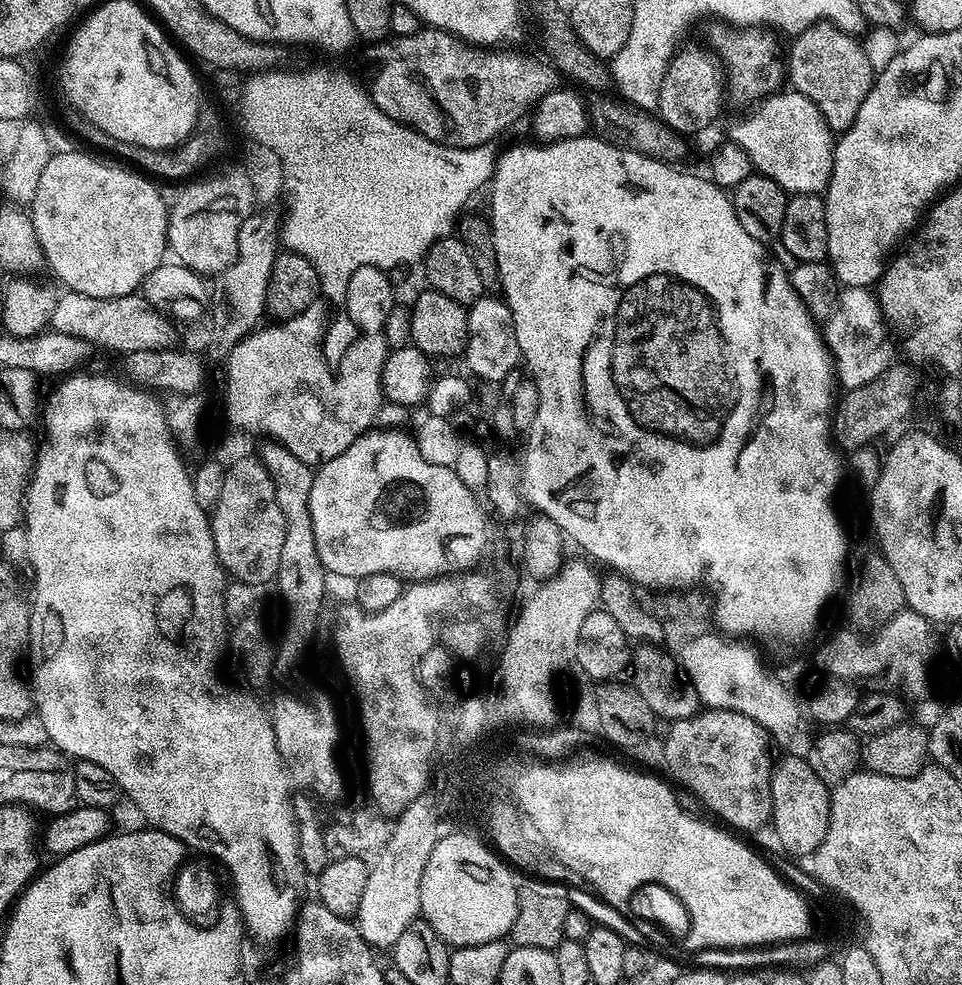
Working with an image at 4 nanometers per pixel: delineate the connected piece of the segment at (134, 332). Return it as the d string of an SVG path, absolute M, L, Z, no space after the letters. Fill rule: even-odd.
M65 291L57 297L49 325L52 330L60 332L59 335L92 342L123 354L167 347L171 343L171 321L153 311L143 300L136 300L134 294L119 296L118 299L100 299Z

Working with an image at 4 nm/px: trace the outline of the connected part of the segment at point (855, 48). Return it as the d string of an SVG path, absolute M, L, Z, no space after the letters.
M821 22L800 32L791 44L788 60L786 56L786 76L792 79L791 87L818 106L833 133L844 132L858 116L858 106L862 106L874 79L861 41L855 36L847 36L832 24Z

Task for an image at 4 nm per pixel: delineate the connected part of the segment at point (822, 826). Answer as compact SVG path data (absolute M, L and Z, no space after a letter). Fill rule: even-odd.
M789 756L783 757L783 761L780 761L773 767L772 778L771 778L771 808L772 818L770 821L771 827L774 826L774 832L781 844L781 846L790 854L794 856L804 856L804 858L812 855L814 850L821 845L822 839L826 836L826 826L829 825L829 802L831 800L831 791L829 785L822 782L818 774L815 773L814 768L810 766L807 757L802 756Z

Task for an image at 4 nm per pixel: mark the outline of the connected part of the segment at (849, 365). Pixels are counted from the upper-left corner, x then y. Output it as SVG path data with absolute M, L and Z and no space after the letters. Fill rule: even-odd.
M850 287L840 292L823 323L822 335L833 360L835 377L849 391L865 386L889 369L890 354L885 350L888 328L871 289Z

